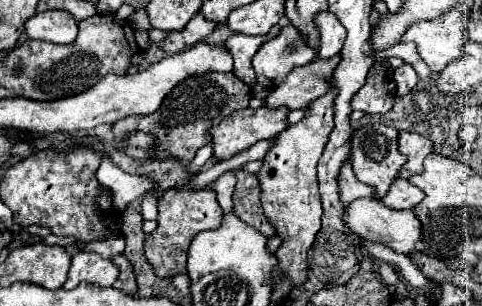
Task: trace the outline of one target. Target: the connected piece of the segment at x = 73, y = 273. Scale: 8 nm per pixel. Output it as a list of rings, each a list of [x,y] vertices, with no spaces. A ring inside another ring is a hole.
[[[78,252],[72,256],[72,266],[64,288],[72,290],[80,282],[90,282],[96,286],[112,286],[116,278],[118,278],[118,268],[110,260],[104,260],[94,252]]]

